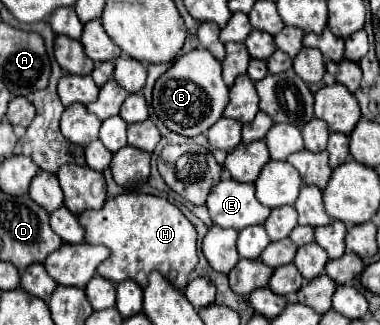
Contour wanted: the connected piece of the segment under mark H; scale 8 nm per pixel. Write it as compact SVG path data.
M139 192L121 194L109 198L101 210L87 210L79 214L79 224L85 228L87 244L103 244L111 250L111 256L99 264L97 274L113 284L119 284L121 280L135 280L141 288L147 288L149 272L157 270L177 290L183 290L189 282L189 274L197 266L195 226L165 198Z

